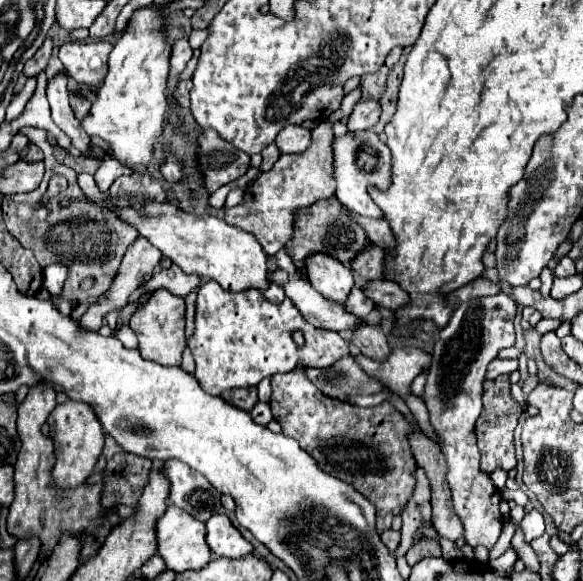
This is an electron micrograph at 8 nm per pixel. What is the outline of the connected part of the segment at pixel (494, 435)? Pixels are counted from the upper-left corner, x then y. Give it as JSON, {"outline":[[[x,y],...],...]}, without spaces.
{"outline":[[[503,374],[495,380],[487,380],[483,384],[483,412],[475,422],[475,434],[477,434],[477,446],[481,452],[481,468],[485,472],[493,472],[497,468],[511,470],[515,468],[515,444],[513,444],[513,430],[519,422],[523,408],[511,398],[509,394],[509,376]]]}

